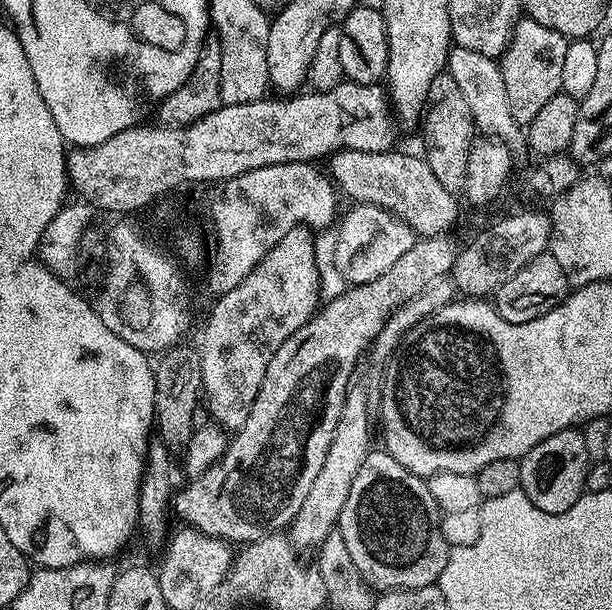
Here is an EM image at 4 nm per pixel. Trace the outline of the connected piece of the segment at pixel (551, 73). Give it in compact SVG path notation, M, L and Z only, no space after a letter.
M529 18L519 19L514 25L514 35L510 37L510 45L502 52L500 67L504 74L504 90L508 90L508 106L512 110L512 118L519 126L525 126L536 118L538 111L546 105L548 98L562 92L560 70L564 67L564 50L567 37L561 36L556 30L548 30L548 26L540 26L540 22Z

